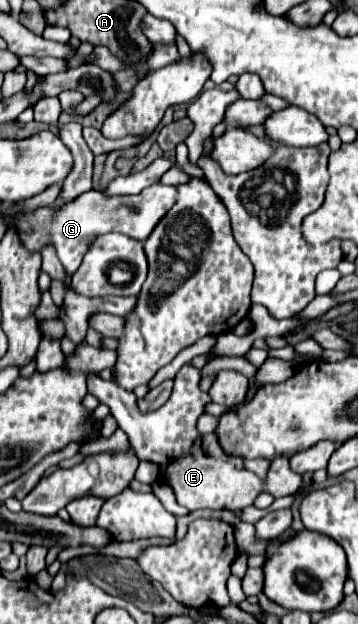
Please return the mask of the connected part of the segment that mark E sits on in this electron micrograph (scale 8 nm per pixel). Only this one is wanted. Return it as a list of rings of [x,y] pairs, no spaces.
[[[186,363],[174,379],[176,383],[172,397],[158,411],[152,413],[140,413],[134,393],[126,391],[124,387],[118,387],[112,381],[100,379],[98,373],[88,375],[86,383],[90,393],[98,397],[100,403],[106,403],[110,407],[110,413],[116,417],[120,429],[128,435],[130,445],[134,447],[138,459],[158,465],[160,481],[174,491],[178,505],[184,505],[190,511],[196,509],[242,511],[254,505],[256,497],[262,491],[270,493],[274,499],[296,493],[302,485],[302,477],[290,469],[290,461],[286,457],[274,459],[270,463],[266,479],[260,479],[256,473],[248,469],[236,469],[232,461],[214,459],[212,455],[204,453],[202,435],[196,429],[196,421],[204,413],[206,405],[212,403],[212,399],[208,393],[200,391],[200,379],[202,371]]]

